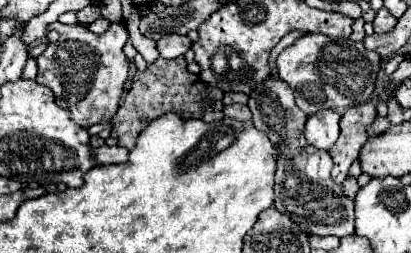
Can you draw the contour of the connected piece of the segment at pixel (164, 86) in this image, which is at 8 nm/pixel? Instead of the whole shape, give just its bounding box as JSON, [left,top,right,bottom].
[112,56,222,150]

